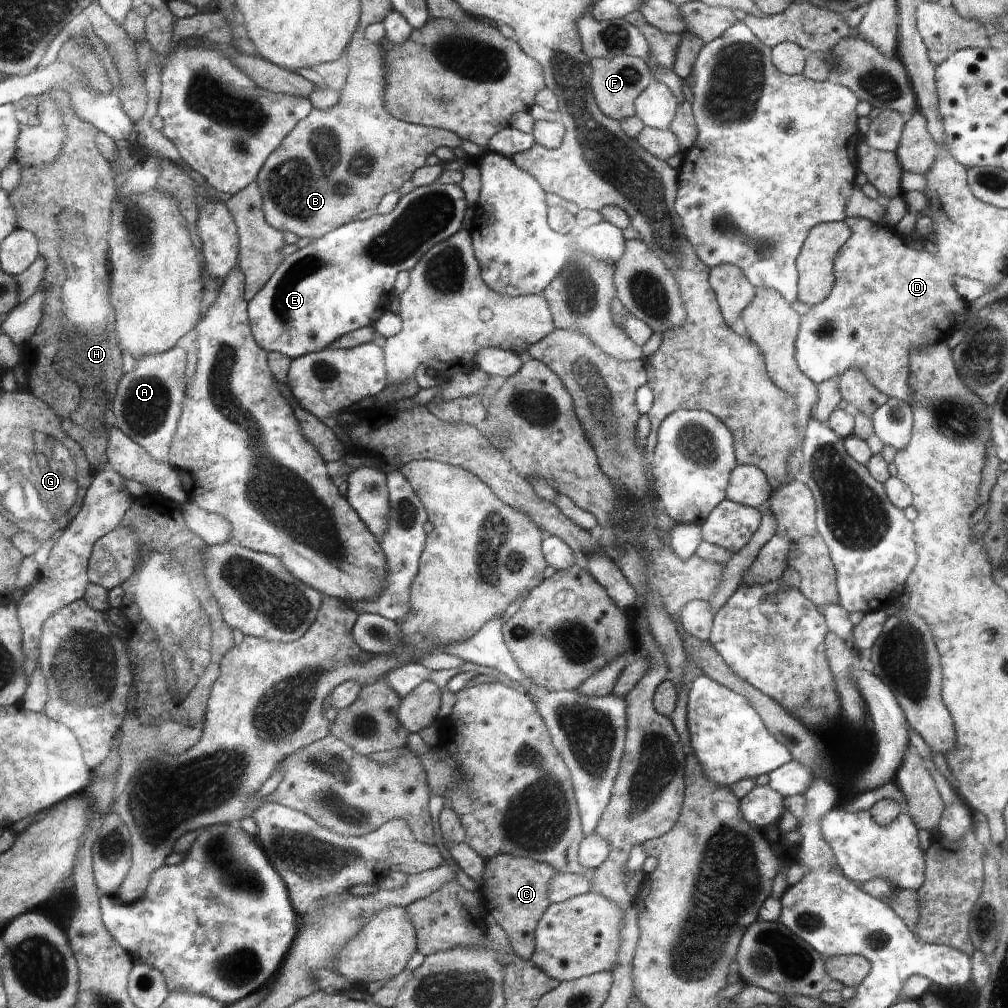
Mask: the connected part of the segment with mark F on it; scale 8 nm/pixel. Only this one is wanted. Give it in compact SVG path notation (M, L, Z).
M620 55L611 59L593 58L589 61L593 68L591 86L599 109L605 115L617 121L634 117L636 98L654 80L648 62L628 55Z

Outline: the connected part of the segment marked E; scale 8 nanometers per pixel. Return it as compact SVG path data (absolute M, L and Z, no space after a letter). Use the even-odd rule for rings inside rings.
M436 180L403 194L392 212L350 221L328 232L326 238L318 237L304 248L284 257L271 280L249 300L248 314L251 314L249 319L255 341L268 352L280 352L295 359L326 349L332 341L338 341L346 333L372 326L390 311L399 273L414 269L432 246L458 232L467 207L463 187Z

